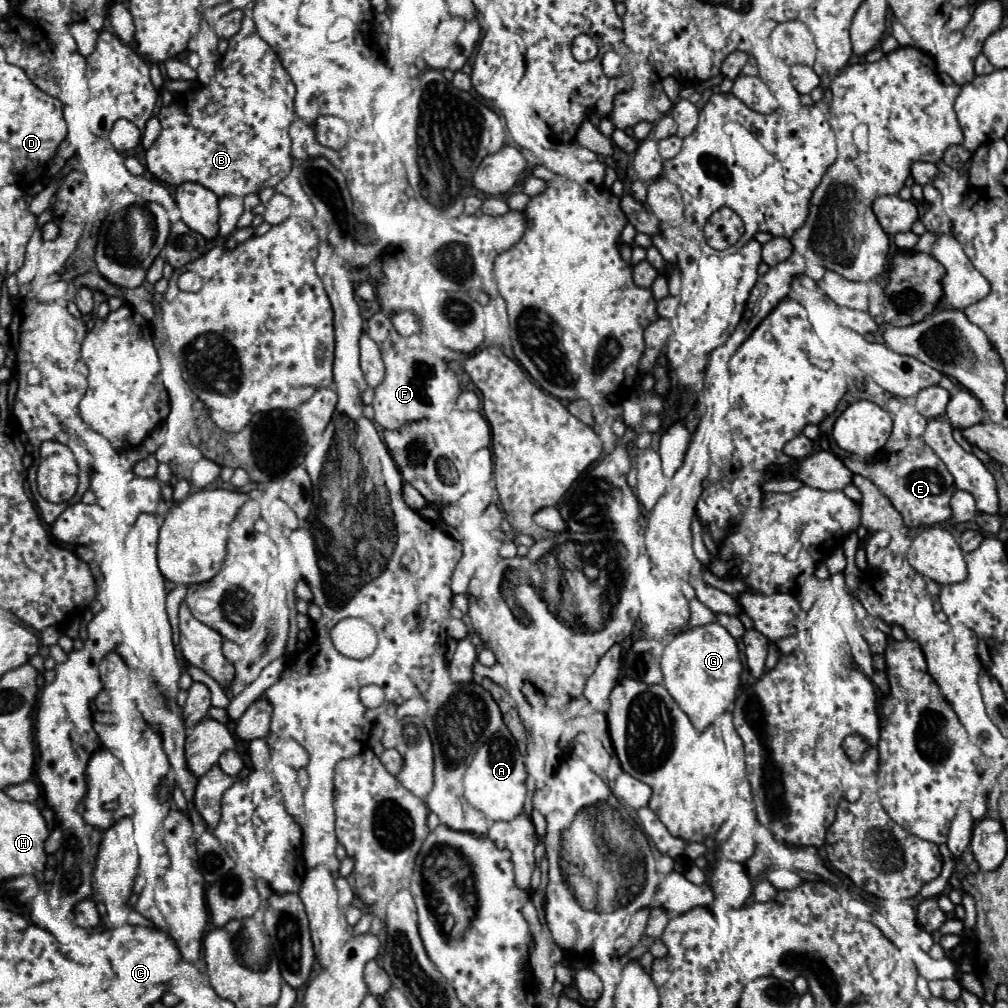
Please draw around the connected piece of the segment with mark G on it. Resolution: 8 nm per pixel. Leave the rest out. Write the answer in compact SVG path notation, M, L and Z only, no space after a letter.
M720 623L690 627L676 633L662 653L664 687L690 717L696 729L706 729L734 703L743 668L736 639Z

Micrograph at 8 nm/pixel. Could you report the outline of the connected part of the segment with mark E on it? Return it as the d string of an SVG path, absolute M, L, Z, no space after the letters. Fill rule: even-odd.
M912 439L910 445L898 453L888 455L888 459L878 463L866 463L852 457L842 457L844 465L854 473L870 479L894 505L894 509L902 515L906 527L930 527L950 519L950 497L954 493L954 479L948 473L946 465L934 455L934 451L922 441Z

